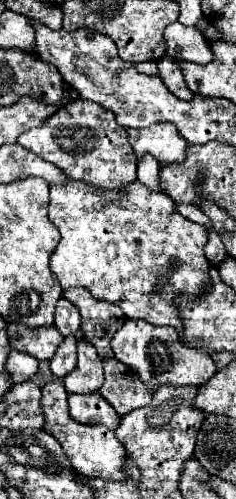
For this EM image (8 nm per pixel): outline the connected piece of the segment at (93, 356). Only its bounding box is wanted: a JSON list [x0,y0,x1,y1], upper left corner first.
[64,330,104,394]

